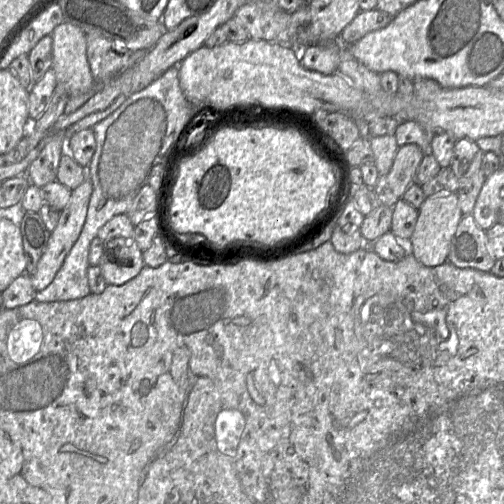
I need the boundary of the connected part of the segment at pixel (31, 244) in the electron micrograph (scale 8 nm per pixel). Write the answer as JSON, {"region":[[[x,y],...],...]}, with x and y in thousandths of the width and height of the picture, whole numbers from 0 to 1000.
{"region":[[[48,421],[38,450],[54,516],[48,544],[65,546],[95,484],[101,460],[91,452],[75,421]]]}

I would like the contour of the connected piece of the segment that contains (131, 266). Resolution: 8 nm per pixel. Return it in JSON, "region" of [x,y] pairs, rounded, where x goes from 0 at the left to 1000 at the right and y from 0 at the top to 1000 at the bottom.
{"region":[[[220,474],[210,490],[220,492],[222,504],[206,510],[204,502],[194,528],[212,565],[244,565],[270,550],[288,528],[284,498],[266,474]]]}

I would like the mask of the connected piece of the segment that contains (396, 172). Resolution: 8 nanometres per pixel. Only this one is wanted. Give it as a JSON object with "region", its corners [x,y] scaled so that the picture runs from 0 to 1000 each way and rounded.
{"region":[[[825,286],[790,294],[774,339],[764,349],[752,349],[742,373],[756,405],[780,411],[800,393],[808,373],[823,361],[823,347],[841,308],[841,300]]]}

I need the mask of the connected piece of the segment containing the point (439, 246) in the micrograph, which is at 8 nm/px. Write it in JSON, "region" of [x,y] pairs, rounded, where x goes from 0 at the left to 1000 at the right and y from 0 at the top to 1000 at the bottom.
{"region":[[[869,381],[845,391],[829,415],[829,433],[810,482],[810,502],[847,530],[881,524],[889,514],[895,476],[915,438],[915,421],[909,391],[901,381]]]}

